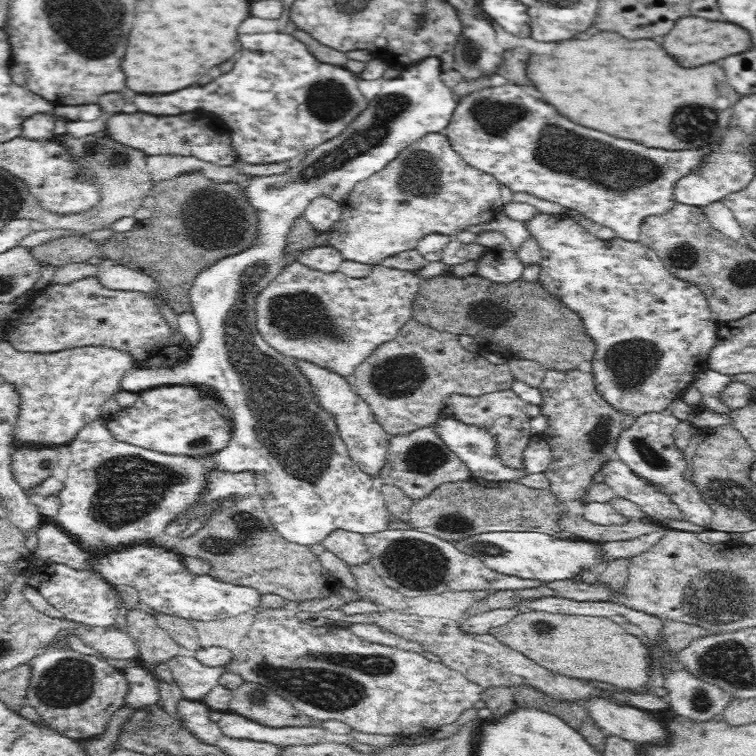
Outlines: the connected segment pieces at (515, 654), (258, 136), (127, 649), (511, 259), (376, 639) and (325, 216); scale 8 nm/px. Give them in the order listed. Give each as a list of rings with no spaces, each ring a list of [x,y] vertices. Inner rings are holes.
[[[444,626],[440,632],[440,644],[436,644],[436,654],[442,658],[446,666],[465,676],[466,680],[476,683],[478,686],[490,687],[498,685],[521,685],[527,684],[536,687],[543,693],[554,695],[563,700],[573,700],[582,702],[590,693],[602,693],[604,695],[614,695],[617,700],[623,703],[650,711],[654,708],[669,708],[666,699],[658,699],[651,694],[622,694],[620,692],[601,691],[593,688],[582,679],[572,679],[562,676],[536,664],[524,653],[514,650],[512,647],[499,642],[494,636],[486,635],[466,635],[460,633],[454,626]]]
[[[270,32],[270,34],[240,36],[240,44],[242,44],[240,56],[232,64],[232,70],[218,76],[216,80],[184,88],[170,96],[160,98],[136,96],[134,104],[138,106],[138,110],[160,112],[160,114],[178,114],[196,110],[210,113],[212,120],[220,122],[230,131],[233,148],[239,154],[240,161],[247,164],[286,164],[287,161],[300,158],[311,149],[340,136],[350,124],[366,113],[370,102],[364,98],[360,90],[360,78],[346,68],[320,62],[301,40],[278,32]]]
[[[93,628],[82,632],[83,640],[90,646],[100,650],[110,657],[137,660],[138,645],[124,629],[107,630]]]
[[[486,248],[485,254],[477,260],[476,274],[491,282],[507,283],[521,276],[521,261],[512,248]]]
[[[351,622],[345,627],[350,633],[354,634],[354,636],[372,644],[390,646],[406,652],[426,652],[422,644],[418,644],[418,642],[414,642],[414,640],[406,640],[406,638],[402,638],[402,636],[398,636],[398,634],[392,634],[392,632],[383,630],[374,624]]]
[[[324,195],[309,204],[303,218],[316,233],[326,233],[330,232],[340,221],[341,214],[341,203]]]

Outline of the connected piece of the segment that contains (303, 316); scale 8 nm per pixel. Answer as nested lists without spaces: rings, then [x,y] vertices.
[[[300,259],[285,266],[255,296],[256,326],[262,338],[286,357],[311,360],[323,368],[350,375],[374,347],[390,340],[401,324],[411,318],[412,299],[418,290],[418,272],[371,264],[366,276],[352,278],[340,271],[323,271]]]

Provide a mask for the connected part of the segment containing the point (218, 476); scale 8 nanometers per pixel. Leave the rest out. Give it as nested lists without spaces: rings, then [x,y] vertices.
[[[242,471],[237,473],[216,472],[211,476],[211,492],[208,492],[203,502],[212,502],[216,498],[235,495],[246,495],[254,493],[255,473]]]

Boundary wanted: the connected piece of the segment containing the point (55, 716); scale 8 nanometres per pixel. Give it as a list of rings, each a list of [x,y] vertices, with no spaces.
[[[53,646],[46,648],[42,654],[34,654],[29,663],[31,680],[25,694],[25,703],[36,710],[36,715],[43,725],[55,728],[75,741],[102,736],[108,730],[107,726],[112,714],[126,706],[126,696],[130,695],[130,681],[126,680],[123,669],[106,664],[93,656],[78,654],[63,648],[53,648]]]

